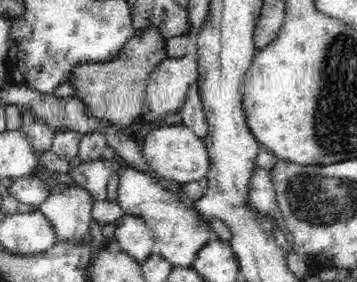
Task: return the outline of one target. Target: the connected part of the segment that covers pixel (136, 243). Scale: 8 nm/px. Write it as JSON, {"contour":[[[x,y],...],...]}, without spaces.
{"contour":[[[123,214],[115,223],[114,237],[127,256],[142,265],[152,256],[155,238],[153,230],[139,217]]]}

